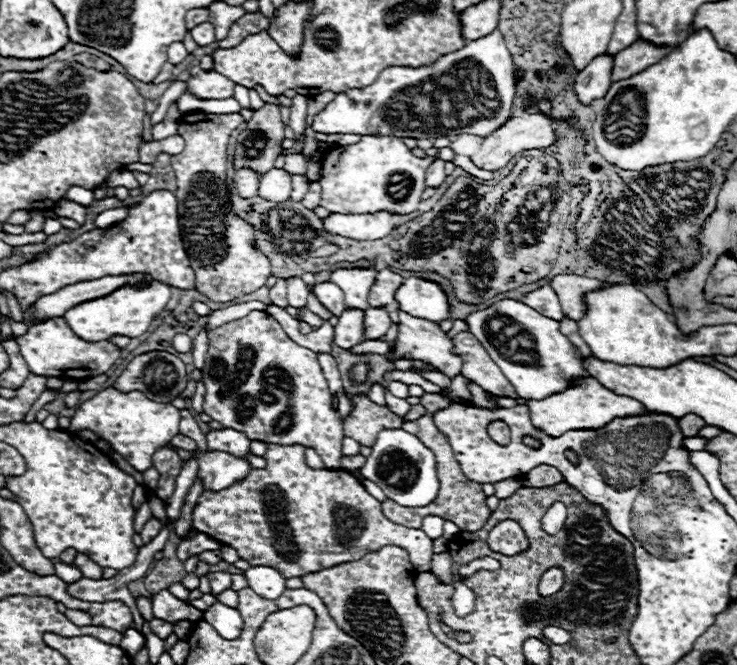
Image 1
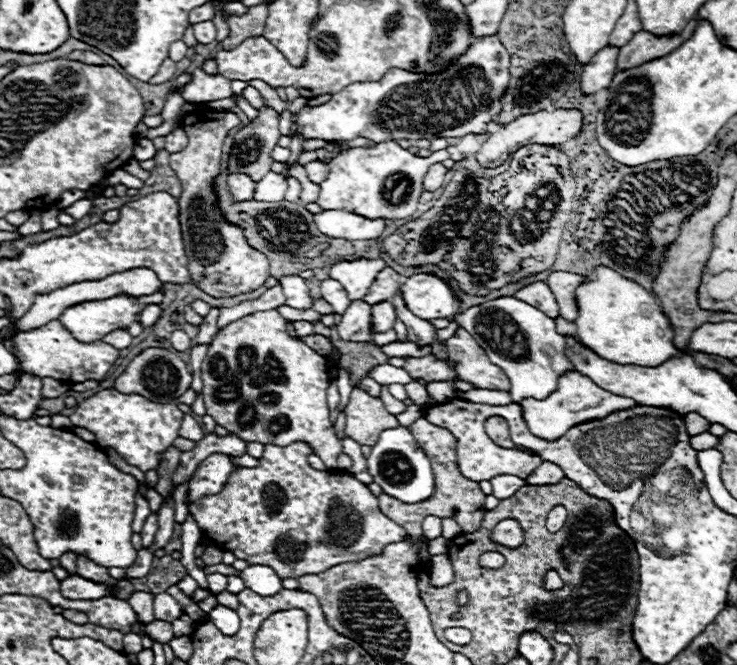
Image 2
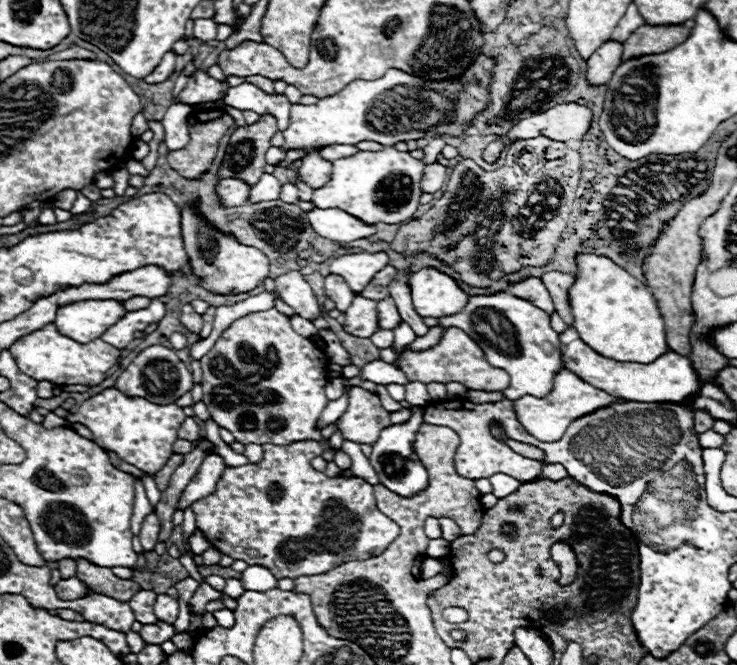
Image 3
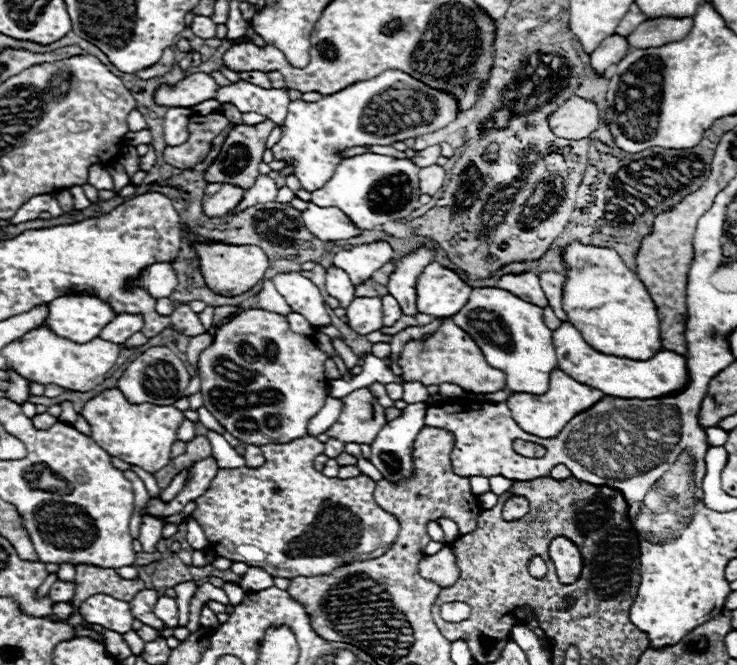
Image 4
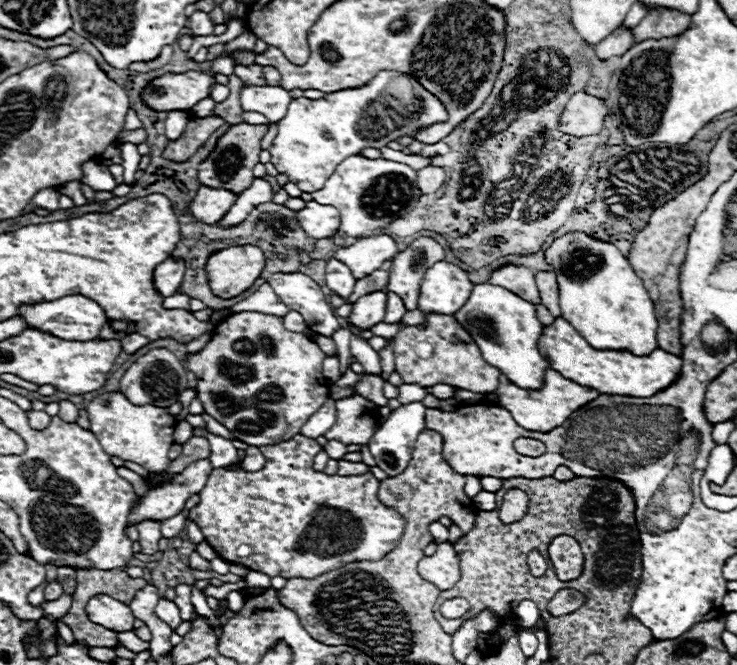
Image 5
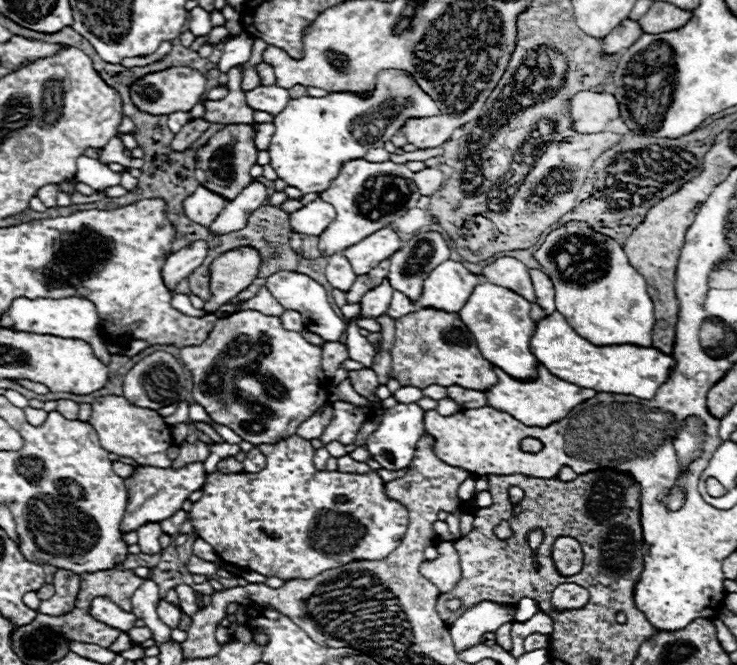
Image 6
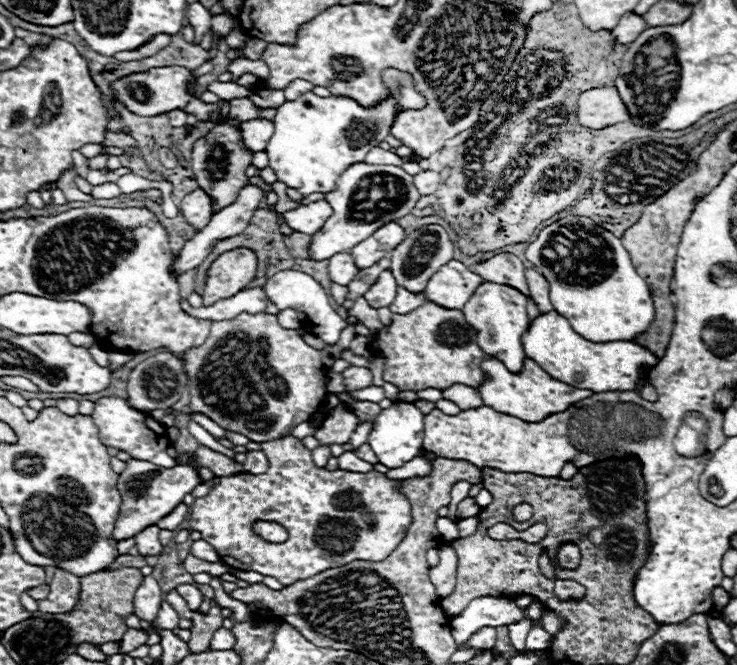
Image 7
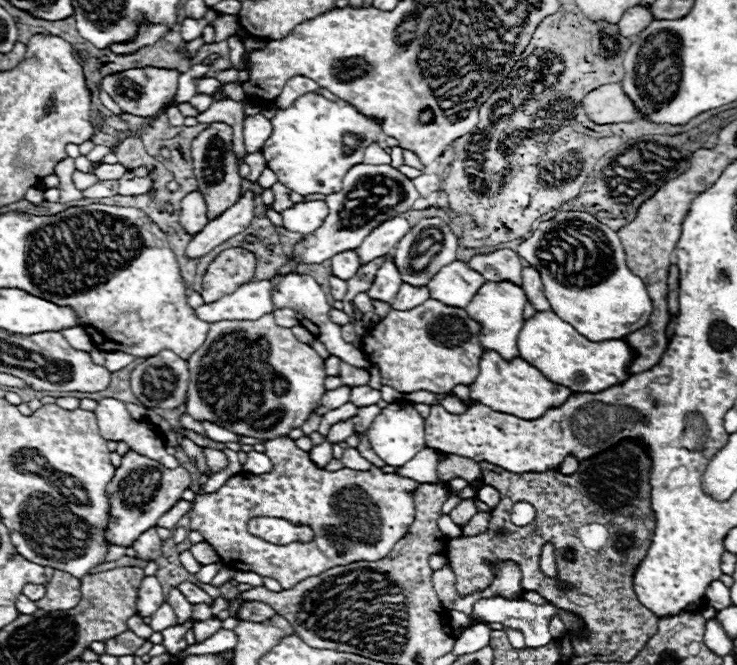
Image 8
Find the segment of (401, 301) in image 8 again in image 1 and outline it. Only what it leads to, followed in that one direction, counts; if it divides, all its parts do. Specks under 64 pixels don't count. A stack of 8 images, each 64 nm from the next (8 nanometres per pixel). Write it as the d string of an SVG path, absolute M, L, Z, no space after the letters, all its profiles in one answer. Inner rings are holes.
M368 308L364 312L364 340L380 340L390 324L392 320L386 308Z

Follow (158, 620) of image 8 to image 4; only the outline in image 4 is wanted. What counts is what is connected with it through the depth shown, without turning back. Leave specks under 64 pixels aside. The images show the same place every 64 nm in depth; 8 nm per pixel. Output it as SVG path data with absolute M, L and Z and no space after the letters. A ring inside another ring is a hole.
M160 596L156 606L154 606L154 612L156 616L170 628L176 628L178 626L178 606L176 606L176 600L174 598L168 598L168 596Z

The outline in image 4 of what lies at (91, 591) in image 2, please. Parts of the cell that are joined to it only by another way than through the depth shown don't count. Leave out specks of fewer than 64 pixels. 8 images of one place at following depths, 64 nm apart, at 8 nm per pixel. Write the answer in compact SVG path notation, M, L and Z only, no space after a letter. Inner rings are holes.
M56 582L52 588L50 588L50 598L56 600L56 602L70 602L76 594L76 584L74 582Z

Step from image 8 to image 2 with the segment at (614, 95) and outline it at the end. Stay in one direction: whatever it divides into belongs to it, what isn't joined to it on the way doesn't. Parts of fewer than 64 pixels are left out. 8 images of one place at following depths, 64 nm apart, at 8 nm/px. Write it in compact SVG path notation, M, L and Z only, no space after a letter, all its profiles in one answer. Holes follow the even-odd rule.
M554 110L554 112L534 112L534 114L524 114L518 116L516 120L504 124L498 128L498 132L490 134L490 138L482 144L480 152L476 154L476 160L484 168L498 168L502 166L510 154L514 154L518 148L528 146L528 144L546 144L546 146L556 146L564 144L570 138L574 138L582 130L582 112L578 110Z

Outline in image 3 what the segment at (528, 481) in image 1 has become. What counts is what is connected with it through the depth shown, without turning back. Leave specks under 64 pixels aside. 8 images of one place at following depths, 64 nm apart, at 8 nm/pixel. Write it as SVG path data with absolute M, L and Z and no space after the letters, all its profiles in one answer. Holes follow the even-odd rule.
M544 464L544 468L542 468L542 472L540 472L538 478L556 482L556 480L562 480L562 478L566 478L566 476L568 476L568 472L566 472L564 466L560 466L560 464Z

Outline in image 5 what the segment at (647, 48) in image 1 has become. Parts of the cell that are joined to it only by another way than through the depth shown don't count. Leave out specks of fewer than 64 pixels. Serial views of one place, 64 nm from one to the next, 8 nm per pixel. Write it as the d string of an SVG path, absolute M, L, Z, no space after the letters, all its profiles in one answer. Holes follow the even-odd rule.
M658 10L648 12L648 16L634 28L634 42L640 44L644 40L660 40L680 36L690 24L690 16L676 10Z

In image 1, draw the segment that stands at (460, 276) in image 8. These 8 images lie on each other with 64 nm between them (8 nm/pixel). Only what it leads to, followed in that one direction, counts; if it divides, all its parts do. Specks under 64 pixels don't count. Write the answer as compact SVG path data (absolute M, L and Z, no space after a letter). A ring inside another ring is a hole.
M406 278L394 294L398 308L410 316L442 322L450 316L448 300L436 282L422 278Z

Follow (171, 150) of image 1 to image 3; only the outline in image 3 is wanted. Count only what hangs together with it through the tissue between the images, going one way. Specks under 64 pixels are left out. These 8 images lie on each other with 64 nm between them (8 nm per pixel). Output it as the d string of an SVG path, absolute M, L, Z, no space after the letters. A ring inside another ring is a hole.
M172 104L170 110L164 116L164 130L166 130L166 138L164 144L168 146L168 150L180 150L188 144L188 114L192 112L192 106L188 104Z

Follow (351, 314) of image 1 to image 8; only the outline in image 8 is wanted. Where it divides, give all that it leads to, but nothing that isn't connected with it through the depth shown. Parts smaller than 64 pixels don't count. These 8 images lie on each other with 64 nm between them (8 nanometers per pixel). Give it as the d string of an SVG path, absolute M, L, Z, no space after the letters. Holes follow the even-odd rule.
M386 258L386 262L380 266L380 272L376 274L372 288L366 294L370 296L370 300L392 302L396 298L400 284L402 284L402 280L400 280L400 274L398 274L394 262L390 258Z

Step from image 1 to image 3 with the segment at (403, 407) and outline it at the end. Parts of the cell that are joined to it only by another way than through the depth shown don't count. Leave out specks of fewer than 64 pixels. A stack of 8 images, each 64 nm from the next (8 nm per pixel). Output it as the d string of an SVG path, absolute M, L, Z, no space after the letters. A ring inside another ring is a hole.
M378 386L378 390L376 390L376 394L380 396L380 400L382 400L382 404L384 404L384 408L386 408L388 412L398 412L398 410L402 410L402 404L390 398L390 394L388 394L388 390L386 390L386 386Z

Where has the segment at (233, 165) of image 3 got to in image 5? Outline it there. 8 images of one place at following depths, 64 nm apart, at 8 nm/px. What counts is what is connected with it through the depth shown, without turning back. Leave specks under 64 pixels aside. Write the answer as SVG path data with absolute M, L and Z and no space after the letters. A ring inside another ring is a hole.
M234 124L228 128L228 132L218 140L216 150L208 156L208 160L204 160L198 166L198 178L204 186L218 186L218 188L228 188L232 192L242 192L244 188L250 188L252 180L254 180L254 166L260 162L260 142L264 138L264 134L268 132L270 124Z

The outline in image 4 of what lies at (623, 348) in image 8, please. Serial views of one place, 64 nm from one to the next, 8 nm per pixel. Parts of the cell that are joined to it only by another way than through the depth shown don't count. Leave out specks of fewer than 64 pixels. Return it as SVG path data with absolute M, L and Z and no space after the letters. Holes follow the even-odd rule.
M562 322L558 330L554 330L554 346L558 354L558 368L572 374L572 378L602 390L606 396L614 398L638 398L638 400L652 400L660 396L670 396L682 392L688 382L688 368L686 368L686 358L662 350L658 352L652 360L628 360L628 358L616 358L608 354L600 354L592 350L582 338L582 334L568 322Z

